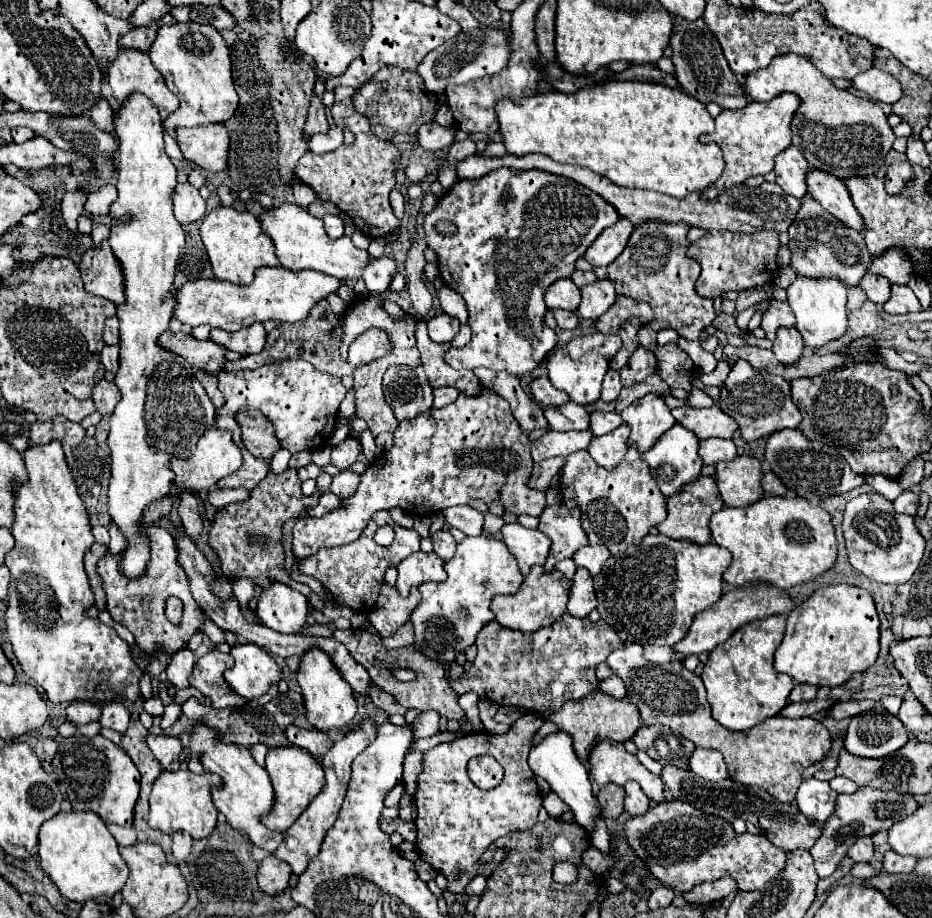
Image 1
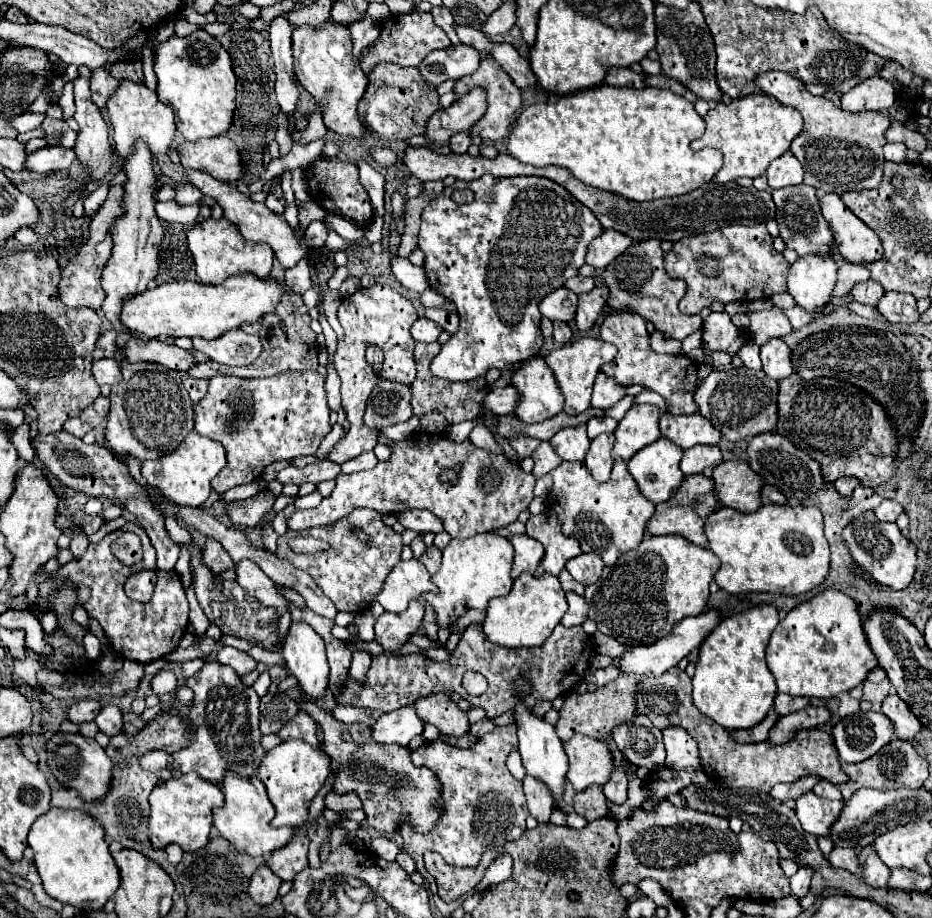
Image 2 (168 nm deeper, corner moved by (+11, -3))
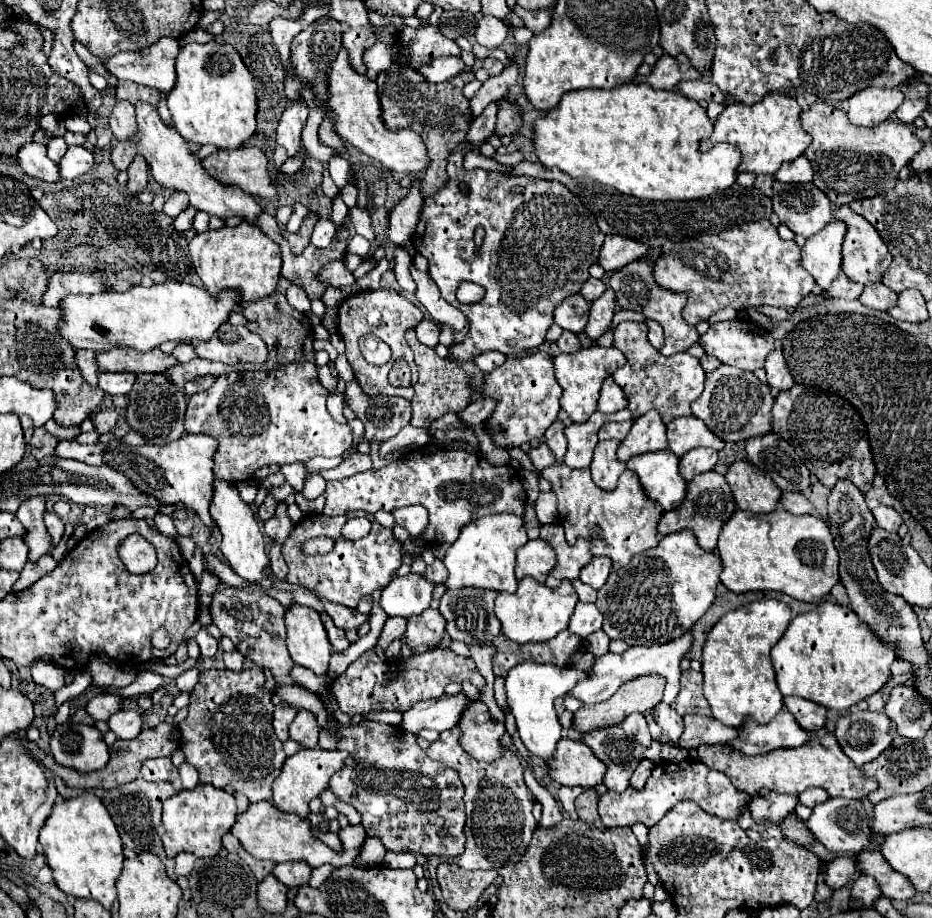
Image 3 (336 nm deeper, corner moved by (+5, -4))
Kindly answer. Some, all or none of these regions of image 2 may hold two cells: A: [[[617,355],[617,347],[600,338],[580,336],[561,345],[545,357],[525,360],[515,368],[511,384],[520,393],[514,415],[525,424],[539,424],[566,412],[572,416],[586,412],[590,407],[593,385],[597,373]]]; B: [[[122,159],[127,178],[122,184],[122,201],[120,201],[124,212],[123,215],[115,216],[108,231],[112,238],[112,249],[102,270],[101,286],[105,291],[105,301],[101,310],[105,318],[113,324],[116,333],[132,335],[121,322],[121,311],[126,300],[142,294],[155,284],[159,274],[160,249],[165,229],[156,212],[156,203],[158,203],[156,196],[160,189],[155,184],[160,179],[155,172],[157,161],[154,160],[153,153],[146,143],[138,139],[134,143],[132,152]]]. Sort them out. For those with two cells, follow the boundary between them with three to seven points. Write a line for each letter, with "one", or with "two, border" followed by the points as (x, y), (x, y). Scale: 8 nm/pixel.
A: two, border (544, 357), (543, 359), (551, 370), (551, 375), (563, 396), (564, 411)
B: one

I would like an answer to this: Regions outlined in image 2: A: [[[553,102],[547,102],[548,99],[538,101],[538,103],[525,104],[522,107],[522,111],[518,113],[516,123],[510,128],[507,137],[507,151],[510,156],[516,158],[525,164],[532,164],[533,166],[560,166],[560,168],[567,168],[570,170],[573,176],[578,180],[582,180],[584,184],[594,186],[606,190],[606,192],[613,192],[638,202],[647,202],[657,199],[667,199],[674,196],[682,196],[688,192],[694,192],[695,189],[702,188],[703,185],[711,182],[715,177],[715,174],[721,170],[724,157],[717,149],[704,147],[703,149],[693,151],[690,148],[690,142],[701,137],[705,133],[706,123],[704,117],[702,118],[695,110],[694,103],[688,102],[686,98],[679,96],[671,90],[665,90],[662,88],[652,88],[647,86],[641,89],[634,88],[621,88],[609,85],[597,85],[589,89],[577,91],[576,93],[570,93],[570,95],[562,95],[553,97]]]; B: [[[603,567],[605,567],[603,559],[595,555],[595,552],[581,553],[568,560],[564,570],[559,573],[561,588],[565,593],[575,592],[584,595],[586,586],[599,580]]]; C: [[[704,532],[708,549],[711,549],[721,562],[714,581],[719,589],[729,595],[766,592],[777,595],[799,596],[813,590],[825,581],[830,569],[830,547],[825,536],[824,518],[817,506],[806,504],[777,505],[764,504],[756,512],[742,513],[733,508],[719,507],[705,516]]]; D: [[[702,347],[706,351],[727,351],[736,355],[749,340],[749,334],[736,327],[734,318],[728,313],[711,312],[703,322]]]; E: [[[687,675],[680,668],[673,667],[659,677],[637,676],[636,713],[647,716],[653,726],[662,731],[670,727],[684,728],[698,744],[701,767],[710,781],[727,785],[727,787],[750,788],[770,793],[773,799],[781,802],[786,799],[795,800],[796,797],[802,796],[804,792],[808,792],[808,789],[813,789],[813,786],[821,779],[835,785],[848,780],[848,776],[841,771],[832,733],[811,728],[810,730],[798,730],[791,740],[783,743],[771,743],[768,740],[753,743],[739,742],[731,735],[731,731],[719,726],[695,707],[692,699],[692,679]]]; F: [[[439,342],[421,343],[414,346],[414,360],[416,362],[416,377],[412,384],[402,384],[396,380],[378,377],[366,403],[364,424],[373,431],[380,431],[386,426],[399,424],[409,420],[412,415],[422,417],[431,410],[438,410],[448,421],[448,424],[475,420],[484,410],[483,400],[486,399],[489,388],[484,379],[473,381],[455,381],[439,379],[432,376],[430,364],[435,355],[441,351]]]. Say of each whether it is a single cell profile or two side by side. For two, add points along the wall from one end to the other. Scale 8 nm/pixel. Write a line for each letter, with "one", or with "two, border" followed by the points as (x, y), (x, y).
A: one
B: two, border (564, 569), (576, 581), (585, 586)
C: one
D: one
E: two, border (821, 778), (815, 774), (803, 775), (792, 782), (777, 783), (770, 792)
F: two, border (410, 384), (410, 406), (413, 413)

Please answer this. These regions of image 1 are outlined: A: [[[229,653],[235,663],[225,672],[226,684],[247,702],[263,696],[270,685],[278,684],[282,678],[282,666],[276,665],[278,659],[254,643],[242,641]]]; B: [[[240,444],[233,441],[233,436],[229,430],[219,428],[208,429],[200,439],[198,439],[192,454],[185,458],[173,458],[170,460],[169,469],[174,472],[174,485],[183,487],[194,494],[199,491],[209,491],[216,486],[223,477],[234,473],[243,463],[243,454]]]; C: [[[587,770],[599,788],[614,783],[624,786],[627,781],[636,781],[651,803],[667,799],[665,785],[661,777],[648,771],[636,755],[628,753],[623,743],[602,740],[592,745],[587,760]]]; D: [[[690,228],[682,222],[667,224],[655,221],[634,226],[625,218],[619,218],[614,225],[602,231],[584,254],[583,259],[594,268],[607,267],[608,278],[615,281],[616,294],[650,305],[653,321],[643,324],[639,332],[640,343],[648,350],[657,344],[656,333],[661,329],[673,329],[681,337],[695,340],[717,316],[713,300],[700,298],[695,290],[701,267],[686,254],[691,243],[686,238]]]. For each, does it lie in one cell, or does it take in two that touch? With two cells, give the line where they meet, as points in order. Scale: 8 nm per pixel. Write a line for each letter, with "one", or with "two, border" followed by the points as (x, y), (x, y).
A: one
B: one
C: one
D: two, border (635, 226), (620, 254), (606, 266)

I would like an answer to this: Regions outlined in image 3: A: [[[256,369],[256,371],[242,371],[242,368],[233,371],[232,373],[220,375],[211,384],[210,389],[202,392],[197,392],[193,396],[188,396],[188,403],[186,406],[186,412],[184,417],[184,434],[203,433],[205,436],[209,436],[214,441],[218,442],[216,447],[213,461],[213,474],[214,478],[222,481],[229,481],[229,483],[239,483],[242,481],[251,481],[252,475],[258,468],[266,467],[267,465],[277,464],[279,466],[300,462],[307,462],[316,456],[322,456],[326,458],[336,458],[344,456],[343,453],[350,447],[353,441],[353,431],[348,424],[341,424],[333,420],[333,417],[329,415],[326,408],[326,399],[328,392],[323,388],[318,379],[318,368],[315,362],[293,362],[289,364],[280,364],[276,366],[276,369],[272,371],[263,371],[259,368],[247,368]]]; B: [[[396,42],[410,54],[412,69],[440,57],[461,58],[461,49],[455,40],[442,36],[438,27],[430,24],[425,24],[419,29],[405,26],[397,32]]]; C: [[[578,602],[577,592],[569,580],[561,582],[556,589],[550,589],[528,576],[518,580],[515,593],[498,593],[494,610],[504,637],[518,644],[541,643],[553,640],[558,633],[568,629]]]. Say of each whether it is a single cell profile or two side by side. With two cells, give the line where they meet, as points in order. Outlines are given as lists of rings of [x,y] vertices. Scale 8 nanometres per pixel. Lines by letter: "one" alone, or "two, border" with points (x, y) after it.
A: one
B: one
C: one

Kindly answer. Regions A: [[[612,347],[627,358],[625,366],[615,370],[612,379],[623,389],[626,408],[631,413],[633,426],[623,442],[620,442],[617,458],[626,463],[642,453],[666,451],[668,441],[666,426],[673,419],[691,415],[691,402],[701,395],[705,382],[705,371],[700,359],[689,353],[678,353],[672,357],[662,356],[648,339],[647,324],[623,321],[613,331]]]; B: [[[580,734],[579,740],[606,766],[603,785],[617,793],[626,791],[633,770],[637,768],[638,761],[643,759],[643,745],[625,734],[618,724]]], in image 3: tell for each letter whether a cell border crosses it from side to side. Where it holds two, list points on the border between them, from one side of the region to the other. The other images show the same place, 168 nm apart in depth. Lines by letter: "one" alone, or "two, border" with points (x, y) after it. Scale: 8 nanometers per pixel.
A: two, border (633, 422), (644, 412), (654, 409), (666, 425)
B: one

